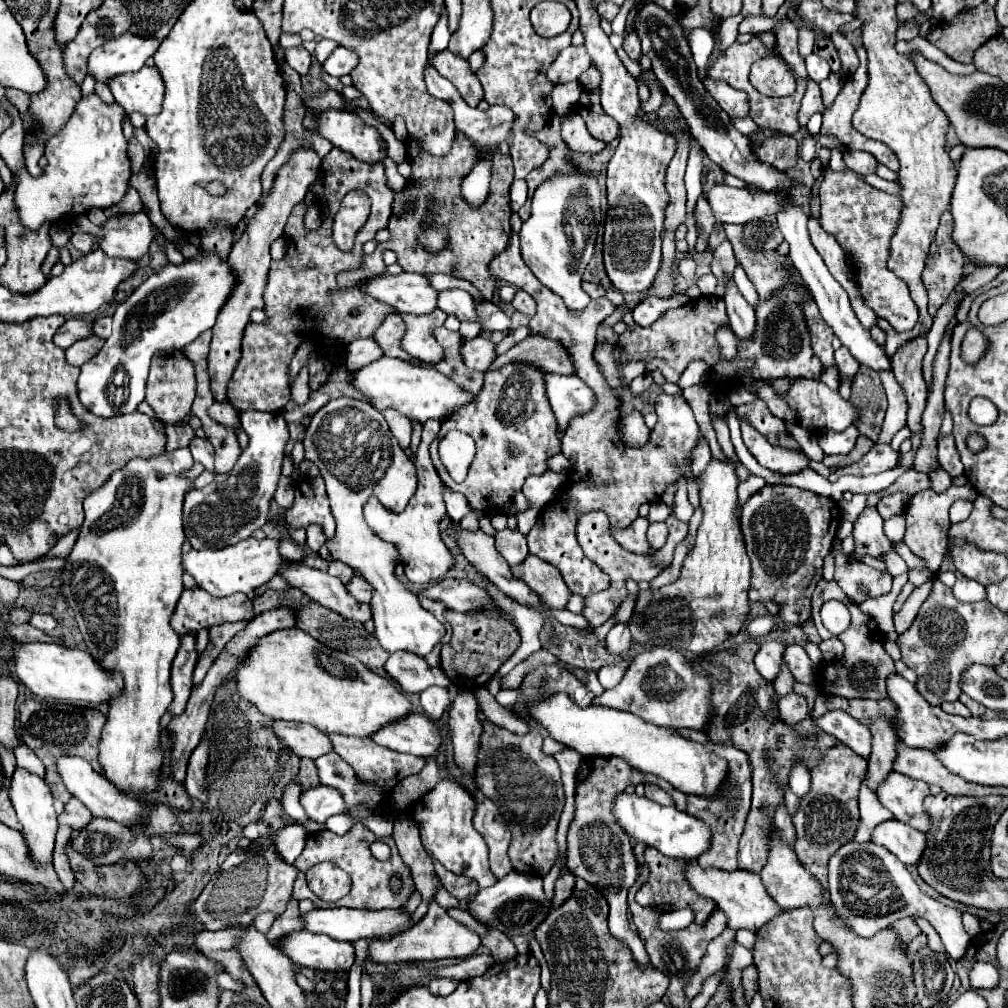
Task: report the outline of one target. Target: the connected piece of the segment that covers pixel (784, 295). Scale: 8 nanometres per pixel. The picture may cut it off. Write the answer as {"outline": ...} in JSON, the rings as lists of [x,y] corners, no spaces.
{"outline":[[[794,287],[780,289],[772,299],[760,301],[756,307],[756,335],[750,341],[738,341],[738,359],[752,357],[756,365],[750,369],[756,379],[778,379],[778,377],[796,377],[796,373],[804,373],[806,377],[820,379],[822,363],[812,355],[810,335],[804,323],[804,315],[800,313],[800,295]]]}

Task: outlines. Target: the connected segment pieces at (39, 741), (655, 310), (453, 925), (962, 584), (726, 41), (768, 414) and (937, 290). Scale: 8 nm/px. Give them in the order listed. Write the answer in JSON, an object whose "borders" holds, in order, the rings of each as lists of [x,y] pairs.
{"borders":[[[[28,699],[20,705],[20,739],[42,759],[46,765],[46,777],[54,779],[54,763],[60,755],[78,755],[86,759],[94,771],[102,773],[102,767],[98,763],[98,741],[100,731],[106,721],[106,715],[98,709],[88,707],[76,707],[76,705],[60,705],[60,707],[44,707],[40,701]]],[[[674,295],[670,299],[660,299],[660,297],[646,297],[640,305],[634,307],[632,315],[634,321],[642,327],[654,323],[660,315],[664,315],[668,309],[674,309],[676,305],[686,305],[690,301],[690,297],[686,295]]],[[[436,899],[430,901],[426,917],[416,923],[412,929],[406,933],[400,933],[392,939],[370,939],[368,941],[368,953],[366,961],[372,963],[416,963],[416,961],[438,961],[438,959],[466,959],[474,955],[480,949],[482,941],[480,937],[464,927],[462,923],[454,921],[438,903]]],[[[958,575],[958,581],[956,581],[956,585],[952,587],[952,593],[954,593],[954,597],[956,597],[958,601],[970,601],[970,603],[974,603],[974,601],[986,599],[986,589],[984,589],[984,585],[976,583],[976,581],[972,581],[972,579],[966,579],[964,575]]],[[[738,14],[722,21],[718,29],[719,37],[714,44],[713,52],[710,55],[707,66],[705,68],[706,75],[708,74],[708,71],[713,66],[713,64],[718,60],[718,58],[723,55],[726,49],[736,41],[739,34],[738,26],[743,19],[743,15]]],[[[756,401],[756,403],[750,403],[750,405],[740,405],[736,407],[736,413],[738,413],[738,419],[746,419],[750,421],[760,433],[764,433],[764,437],[778,447],[778,433],[784,433],[786,427],[784,423],[772,415],[772,411],[764,405],[764,401]]],[[[949,210],[942,214],[923,271],[923,282],[929,297],[930,315],[936,315],[936,311],[944,305],[964,265],[964,253],[960,253],[956,249],[956,243],[952,241],[952,225],[954,225],[952,220]]]]}

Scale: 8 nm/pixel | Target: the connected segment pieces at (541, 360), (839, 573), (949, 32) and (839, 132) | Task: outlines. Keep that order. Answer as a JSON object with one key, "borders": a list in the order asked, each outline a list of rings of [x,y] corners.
{"borders":[[[[530,337],[514,345],[504,355],[498,355],[490,369],[498,369],[508,361],[528,361],[544,371],[558,375],[572,375],[576,371],[572,369],[572,361],[568,359],[568,349],[564,349],[560,341],[550,341],[544,337]]],[[[836,537],[832,545],[832,553],[836,559],[834,579],[844,589],[850,601],[862,603],[868,597],[878,597],[890,591],[892,575],[888,571],[878,571],[852,559],[852,555],[840,551],[840,545],[842,541]]],[[[988,3],[964,9],[952,23],[936,23],[936,29],[928,35],[928,41],[942,49],[948,57],[960,63],[970,63],[974,51],[994,37],[998,31],[994,9]]],[[[858,47],[858,49],[856,49],[856,53],[858,53],[858,59],[860,59],[860,65],[858,65],[858,69],[856,69],[852,75],[848,75],[848,79],[844,81],[844,87],[842,87],[842,91],[838,93],[838,97],[836,97],[834,105],[832,105],[830,109],[826,109],[826,111],[824,111],[824,123],[822,123],[820,133],[822,133],[822,135],[836,135],[836,137],[844,143],[844,147],[846,147],[846,149],[868,151],[868,153],[872,153],[872,155],[878,159],[878,163],[886,165],[886,167],[888,167],[888,169],[892,169],[892,171],[898,171],[898,159],[896,159],[896,155],[892,153],[892,149],[888,149],[884,143],[878,143],[878,141],[866,139],[866,137],[864,137],[862,133],[858,133],[858,131],[852,127],[852,123],[850,123],[850,121],[852,121],[854,111],[858,109],[858,103],[860,103],[862,91],[864,91],[864,89],[866,89],[866,85],[868,85],[866,51],[864,51],[864,47]]]]}

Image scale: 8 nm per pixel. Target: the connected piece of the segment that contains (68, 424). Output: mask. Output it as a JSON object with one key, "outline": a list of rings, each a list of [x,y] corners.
{"outline":[[[56,399],[56,427],[60,427],[62,431],[80,431],[80,429],[86,429],[86,425],[82,421],[78,421],[78,417],[72,413],[72,409],[68,407],[68,401],[66,399]]]}

